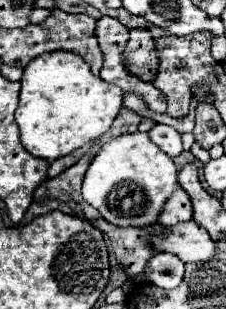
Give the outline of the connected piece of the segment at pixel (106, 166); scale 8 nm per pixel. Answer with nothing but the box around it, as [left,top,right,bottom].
[82,133,178,227]

